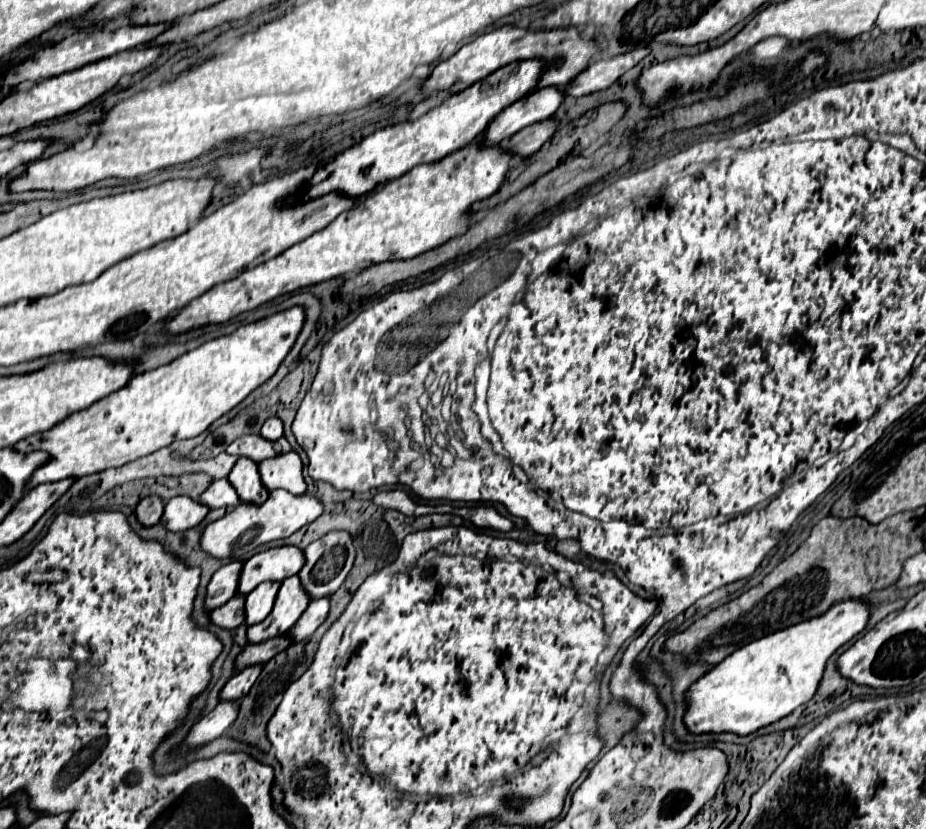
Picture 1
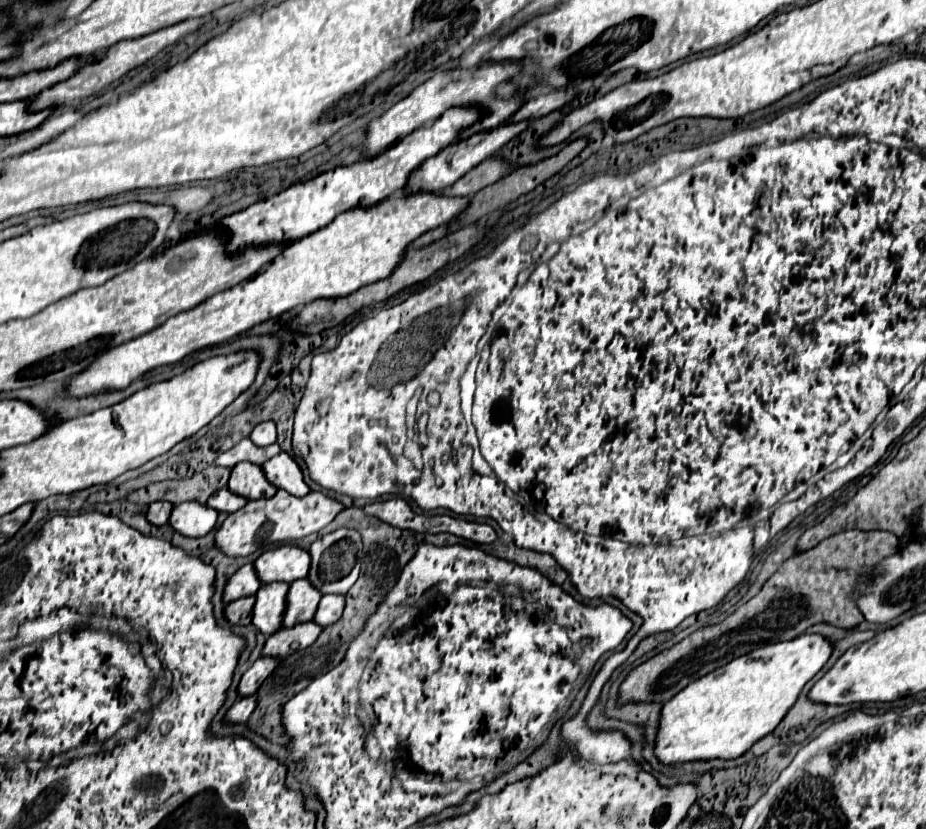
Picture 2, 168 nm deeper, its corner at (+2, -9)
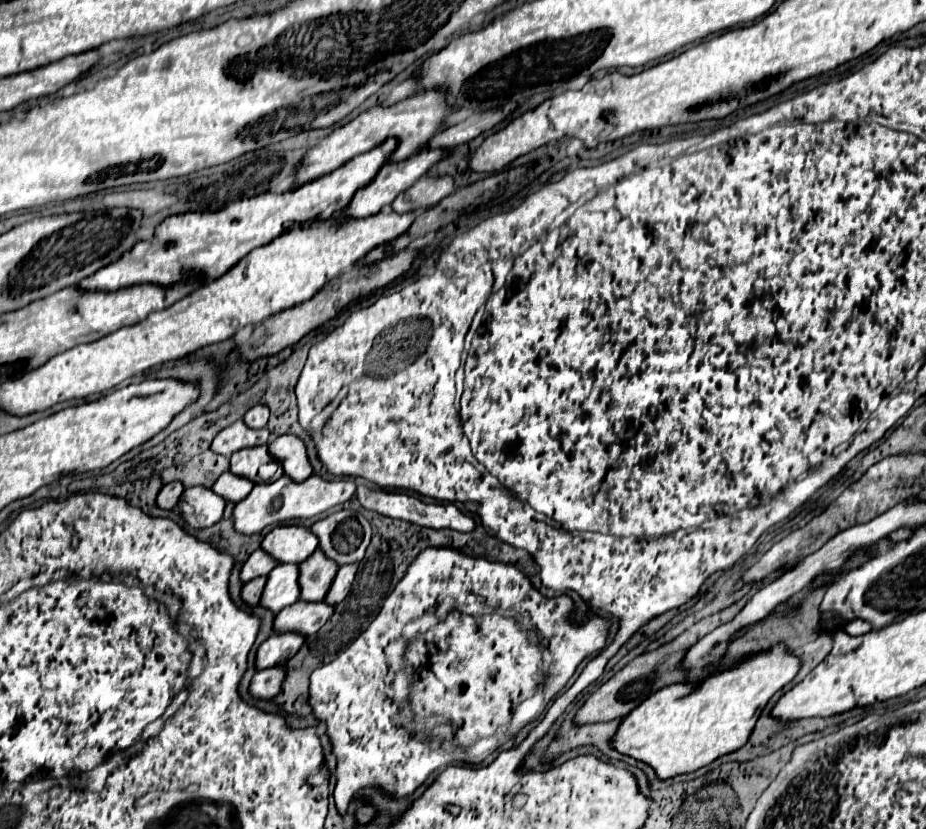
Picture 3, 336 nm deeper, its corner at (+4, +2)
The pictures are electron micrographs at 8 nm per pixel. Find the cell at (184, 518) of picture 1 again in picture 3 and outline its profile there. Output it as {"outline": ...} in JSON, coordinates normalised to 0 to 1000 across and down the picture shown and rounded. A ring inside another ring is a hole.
{"outline":[[[204,587],[198,592],[191,614],[204,636],[221,638],[232,633],[243,614],[243,602],[221,587]]]}

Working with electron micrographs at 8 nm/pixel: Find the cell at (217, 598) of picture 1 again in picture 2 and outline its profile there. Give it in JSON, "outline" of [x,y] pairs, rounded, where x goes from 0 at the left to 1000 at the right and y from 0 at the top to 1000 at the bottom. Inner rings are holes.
{"outline":[[[265,680],[262,685],[258,685],[245,702],[243,714],[241,714],[241,724],[243,726],[252,726],[265,719],[273,719],[282,707],[280,695],[275,695],[275,685],[273,680]]]}

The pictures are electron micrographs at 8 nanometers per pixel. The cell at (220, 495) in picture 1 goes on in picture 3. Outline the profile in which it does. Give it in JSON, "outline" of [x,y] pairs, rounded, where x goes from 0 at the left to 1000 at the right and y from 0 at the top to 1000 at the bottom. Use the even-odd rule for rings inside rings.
{"outline":[[[243,568],[243,571],[232,580],[232,585],[230,585],[228,590],[230,590],[234,597],[239,597],[243,604],[256,607],[256,604],[265,602],[265,600],[271,595],[273,583],[271,583],[269,578],[265,578],[265,575],[256,575],[256,573]]]}

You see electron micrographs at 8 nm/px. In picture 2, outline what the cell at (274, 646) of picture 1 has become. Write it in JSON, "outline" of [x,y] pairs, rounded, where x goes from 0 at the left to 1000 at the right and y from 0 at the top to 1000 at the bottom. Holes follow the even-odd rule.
{"outline":[[[327,750],[327,753],[319,753],[314,758],[301,758],[297,765],[293,765],[288,770],[284,791],[308,794],[321,784],[327,784],[344,770],[347,760],[349,758],[340,750]]]}

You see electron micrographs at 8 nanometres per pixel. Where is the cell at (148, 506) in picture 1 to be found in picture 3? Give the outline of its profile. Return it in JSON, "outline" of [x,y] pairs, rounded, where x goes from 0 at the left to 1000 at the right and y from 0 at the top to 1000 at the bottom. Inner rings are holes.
{"outline":[[[191,580],[176,585],[176,590],[174,590],[172,597],[170,597],[170,612],[172,612],[172,614],[187,614],[187,612],[191,609],[198,590],[200,590],[200,587],[198,587],[195,583],[191,583]]]}

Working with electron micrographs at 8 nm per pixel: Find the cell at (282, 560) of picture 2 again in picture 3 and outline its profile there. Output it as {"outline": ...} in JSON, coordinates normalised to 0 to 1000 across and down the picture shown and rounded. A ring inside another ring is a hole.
{"outline":[[[299,636],[286,645],[282,662],[301,679],[327,679],[340,667],[342,648],[329,636]]]}

